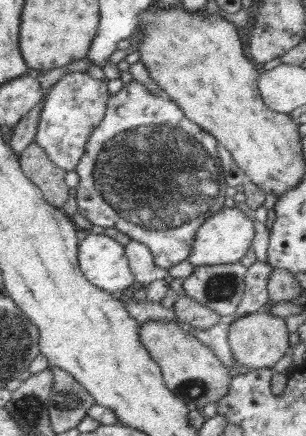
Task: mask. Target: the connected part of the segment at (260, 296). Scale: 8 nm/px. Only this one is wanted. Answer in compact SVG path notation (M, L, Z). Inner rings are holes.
M255 262L248 268L245 276L245 294L242 298L240 308L233 314L245 316L257 311L262 312L263 308L270 303L268 296L268 282L273 268L270 264Z

